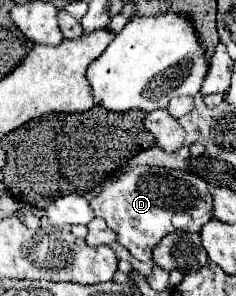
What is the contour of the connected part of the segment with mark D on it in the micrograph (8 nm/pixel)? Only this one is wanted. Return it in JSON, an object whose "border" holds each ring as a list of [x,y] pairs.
{"border":[[[135,166],[123,172],[115,182],[111,182],[107,188],[103,188],[91,202],[91,210],[95,216],[101,216],[107,226],[115,232],[117,242],[125,246],[133,258],[141,262],[149,262],[155,244],[171,234],[173,230],[183,230],[183,232],[201,232],[203,224],[207,224],[213,218],[213,196],[207,180],[197,176],[193,170],[169,170],[169,168],[159,168],[159,166]]]}

